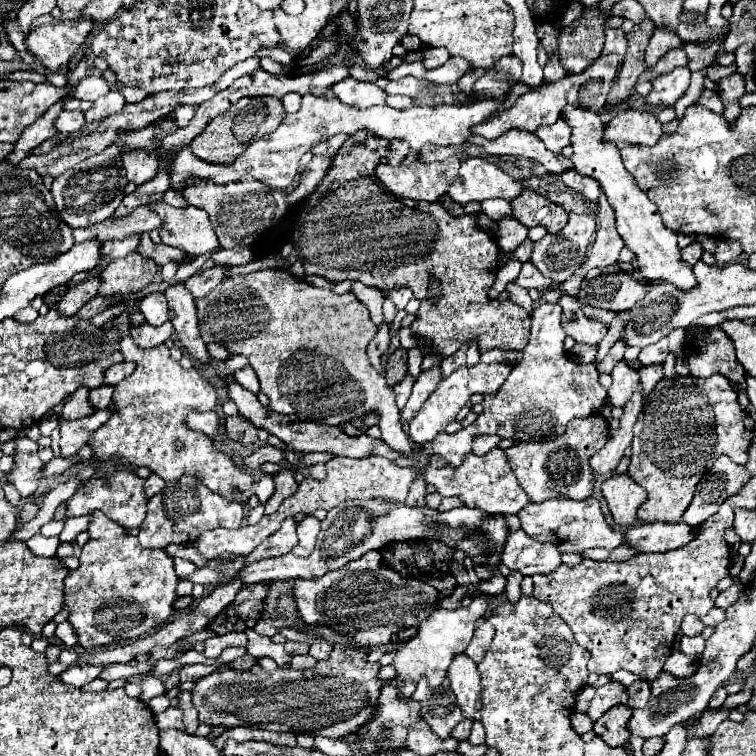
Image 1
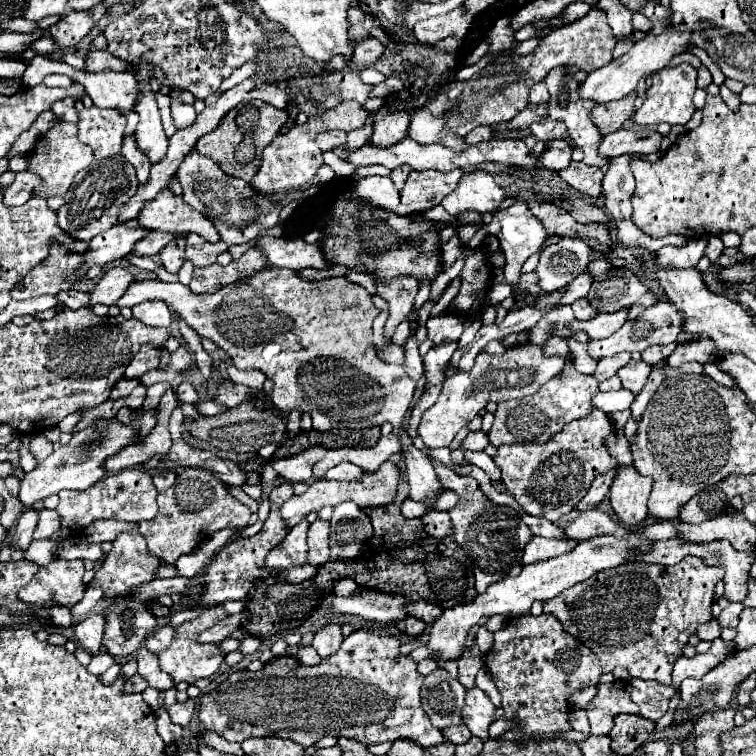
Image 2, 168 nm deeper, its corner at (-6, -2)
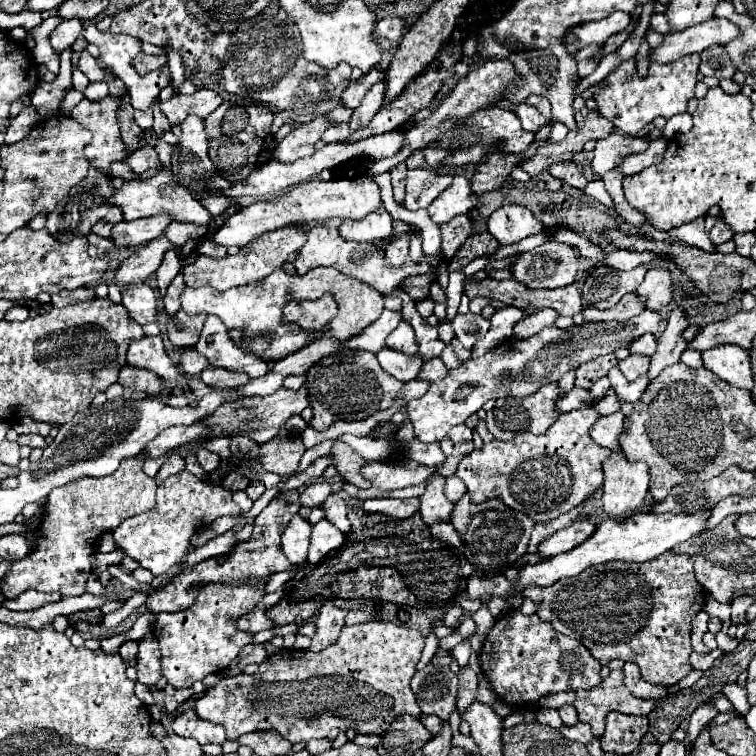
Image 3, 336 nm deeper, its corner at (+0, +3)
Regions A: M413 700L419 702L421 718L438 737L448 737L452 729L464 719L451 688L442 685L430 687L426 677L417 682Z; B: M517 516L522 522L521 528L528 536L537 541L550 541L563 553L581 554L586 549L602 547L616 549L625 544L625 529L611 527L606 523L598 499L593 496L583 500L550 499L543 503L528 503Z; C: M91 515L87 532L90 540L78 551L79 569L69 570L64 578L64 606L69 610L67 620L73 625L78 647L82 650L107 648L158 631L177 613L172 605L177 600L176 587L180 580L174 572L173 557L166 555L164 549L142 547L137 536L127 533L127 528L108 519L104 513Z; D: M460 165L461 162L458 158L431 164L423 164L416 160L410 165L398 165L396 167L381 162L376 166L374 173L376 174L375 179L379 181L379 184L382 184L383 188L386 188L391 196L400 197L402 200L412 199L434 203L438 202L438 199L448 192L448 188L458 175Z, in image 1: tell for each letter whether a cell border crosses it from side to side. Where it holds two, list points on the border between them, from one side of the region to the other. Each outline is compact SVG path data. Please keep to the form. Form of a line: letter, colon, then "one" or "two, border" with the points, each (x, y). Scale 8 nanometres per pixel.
A: one
B: one
C: one
D: one

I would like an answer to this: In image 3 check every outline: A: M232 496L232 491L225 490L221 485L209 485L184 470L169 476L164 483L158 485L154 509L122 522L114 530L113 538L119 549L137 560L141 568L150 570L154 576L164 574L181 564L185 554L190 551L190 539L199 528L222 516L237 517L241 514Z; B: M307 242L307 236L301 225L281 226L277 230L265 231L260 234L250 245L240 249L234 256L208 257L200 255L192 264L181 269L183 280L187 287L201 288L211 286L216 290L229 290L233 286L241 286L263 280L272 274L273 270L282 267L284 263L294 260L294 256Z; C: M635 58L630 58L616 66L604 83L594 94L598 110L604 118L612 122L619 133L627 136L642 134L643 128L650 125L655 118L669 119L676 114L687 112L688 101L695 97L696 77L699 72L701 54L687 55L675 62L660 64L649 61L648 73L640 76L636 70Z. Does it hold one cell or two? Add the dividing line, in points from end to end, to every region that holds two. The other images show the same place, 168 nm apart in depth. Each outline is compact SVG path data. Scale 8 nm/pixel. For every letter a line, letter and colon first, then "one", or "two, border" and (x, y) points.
A: one
B: one
C: one

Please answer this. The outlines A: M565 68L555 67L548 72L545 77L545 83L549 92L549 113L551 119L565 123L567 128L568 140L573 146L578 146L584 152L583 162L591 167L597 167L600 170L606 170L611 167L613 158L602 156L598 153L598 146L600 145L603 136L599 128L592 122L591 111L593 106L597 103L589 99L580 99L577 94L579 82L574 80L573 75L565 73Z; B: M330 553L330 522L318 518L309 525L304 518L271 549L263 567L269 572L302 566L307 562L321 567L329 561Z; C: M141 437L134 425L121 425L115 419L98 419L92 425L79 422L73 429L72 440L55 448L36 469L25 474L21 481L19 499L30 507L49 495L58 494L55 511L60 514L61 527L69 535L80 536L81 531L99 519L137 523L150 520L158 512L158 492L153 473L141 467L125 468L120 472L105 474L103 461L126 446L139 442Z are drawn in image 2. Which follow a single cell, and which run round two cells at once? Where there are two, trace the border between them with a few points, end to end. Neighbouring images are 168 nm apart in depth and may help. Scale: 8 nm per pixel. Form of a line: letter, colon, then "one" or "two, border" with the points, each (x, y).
A: one
B: two, border (309, 525), (306, 532), (307, 561)
C: two, border (105, 474), (86, 489), (63, 489), (57, 493)

